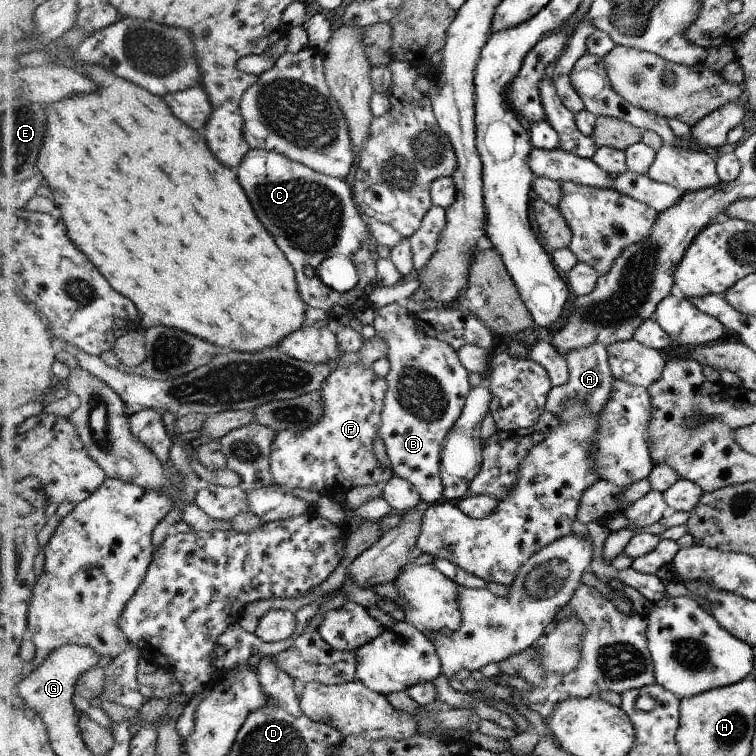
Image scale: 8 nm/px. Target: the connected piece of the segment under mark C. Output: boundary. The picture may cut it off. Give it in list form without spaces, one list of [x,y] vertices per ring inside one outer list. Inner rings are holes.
[[[253,149],[244,163],[238,168],[240,183],[252,202],[252,209],[256,217],[267,229],[267,232],[275,238],[276,245],[286,254],[287,260],[294,266],[296,281],[302,292],[303,300],[308,307],[322,310],[329,320],[338,320],[343,316],[354,316],[359,311],[370,308],[368,296],[374,286],[378,286],[377,265],[374,264],[374,256],[370,252],[370,232],[364,224],[360,212],[356,210],[352,202],[352,192],[342,179],[319,174],[307,165],[289,160],[286,156],[275,151]],[[341,255],[348,258],[356,268],[358,283],[347,292],[337,292],[328,288],[318,277],[320,264],[329,257]]]

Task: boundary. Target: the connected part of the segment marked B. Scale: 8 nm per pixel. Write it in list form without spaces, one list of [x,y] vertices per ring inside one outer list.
[[[394,305],[375,312],[374,327],[387,343],[387,358],[390,371],[385,377],[388,384],[386,405],[383,408],[383,424],[380,439],[384,440],[387,456],[392,462],[394,474],[408,480],[426,503],[440,503],[444,500],[442,482],[442,444],[452,428],[459,421],[466,407],[466,396],[470,392],[468,372],[460,363],[458,352],[446,341],[424,334],[419,324],[408,313]]]

